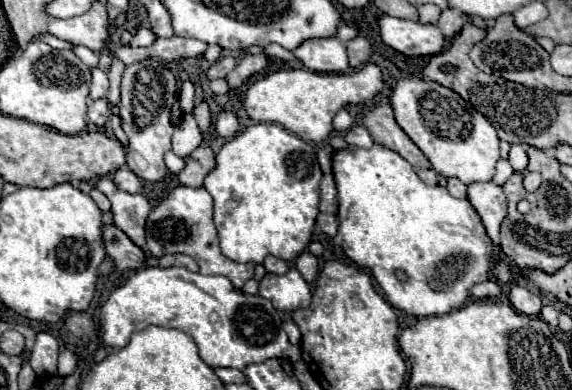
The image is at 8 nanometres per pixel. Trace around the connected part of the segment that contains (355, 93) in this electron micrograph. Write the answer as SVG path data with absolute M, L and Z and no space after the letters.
M366 63L356 73L316 73L310 69L284 69L254 81L244 99L248 117L264 123L278 123L284 129L332 129L334 115L348 107L374 99L384 89L382 69Z

